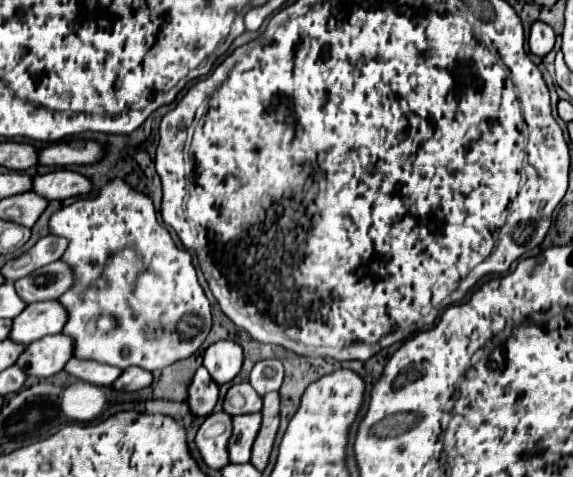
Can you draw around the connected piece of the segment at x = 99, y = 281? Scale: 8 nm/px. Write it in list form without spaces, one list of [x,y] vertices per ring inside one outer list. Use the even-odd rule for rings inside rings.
[[[115,178],[107,182],[101,192],[93,198],[81,198],[73,206],[65,206],[59,212],[55,212],[49,220],[49,230],[57,236],[63,236],[69,240],[69,248],[63,254],[63,262],[67,262],[77,274],[79,274],[79,284],[65,292],[59,302],[69,312],[69,320],[63,328],[65,334],[69,334],[75,340],[75,356],[81,360],[97,360],[101,364],[111,364],[121,370],[129,366],[139,366],[145,370],[161,370],[177,360],[189,358],[199,350],[199,346],[205,342],[209,330],[211,330],[211,306],[209,300],[197,280],[197,272],[191,262],[191,254],[179,250],[169,232],[157,222],[157,214],[153,208],[153,202],[127,186],[121,178]],[[155,238],[167,238],[169,242],[169,256],[171,256],[171,276],[163,276],[165,266],[163,260],[163,248],[159,248],[159,240]],[[131,246],[139,246],[145,250],[145,268],[137,278],[137,286],[133,292],[133,304],[135,304],[135,314],[139,320],[131,320]],[[167,282],[169,282],[169,292],[171,292],[171,304],[169,304],[169,314],[167,314]]]

